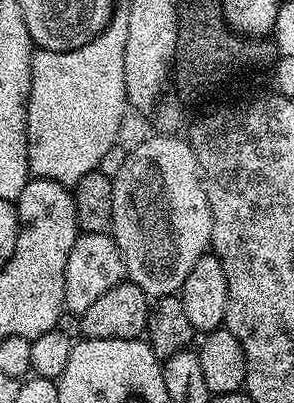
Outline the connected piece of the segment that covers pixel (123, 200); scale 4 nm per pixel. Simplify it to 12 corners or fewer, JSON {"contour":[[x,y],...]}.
{"contour":[[147,138],[114,171],[110,233],[149,296],[211,244],[190,141]]}

